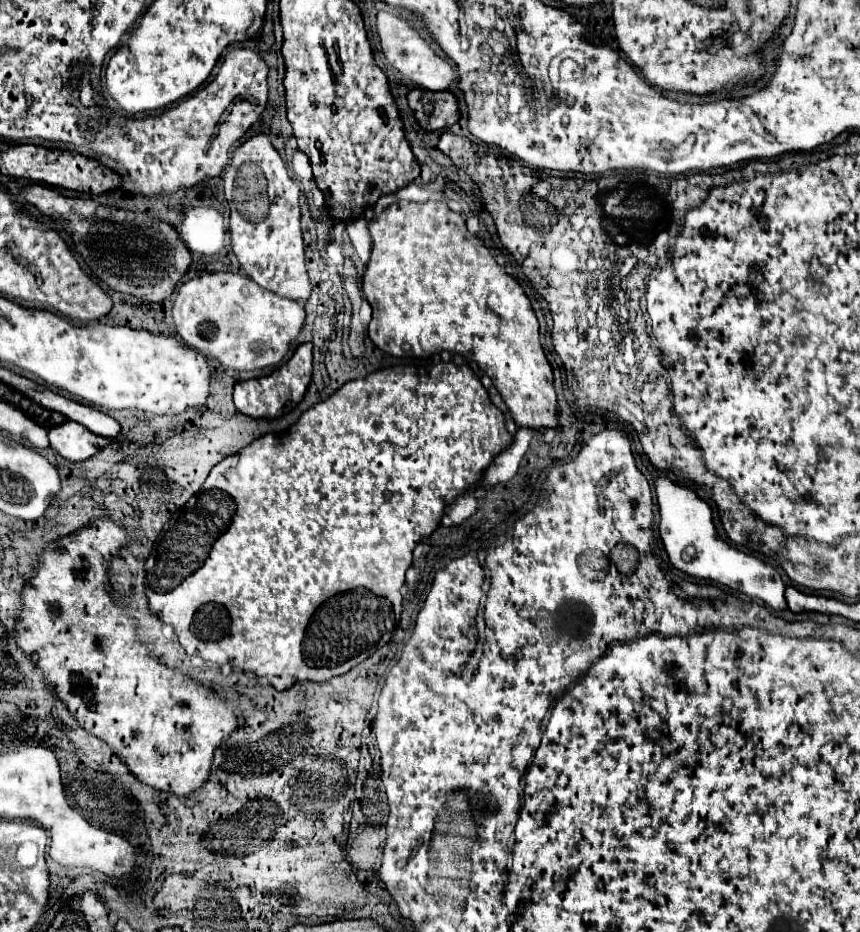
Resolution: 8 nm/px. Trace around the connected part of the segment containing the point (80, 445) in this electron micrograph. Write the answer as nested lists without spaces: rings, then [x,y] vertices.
[[[65,422],[49,430],[49,442],[51,442],[51,448],[59,452],[65,460],[81,462],[97,454],[111,440],[89,432],[85,426],[77,422]]]

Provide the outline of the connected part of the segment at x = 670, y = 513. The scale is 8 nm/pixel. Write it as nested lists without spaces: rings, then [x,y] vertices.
[[[657,478],[655,490],[657,490],[657,504],[659,504],[659,516],[661,516],[659,536],[675,568],[679,568],[681,572],[697,580],[717,582],[733,590],[739,590],[751,598],[759,598],[773,610],[787,608],[785,582],[781,580],[781,574],[777,572],[777,568],[721,540],[717,536],[717,530],[713,524],[713,512],[707,502],[703,502],[693,490],[673,484],[669,478]]]

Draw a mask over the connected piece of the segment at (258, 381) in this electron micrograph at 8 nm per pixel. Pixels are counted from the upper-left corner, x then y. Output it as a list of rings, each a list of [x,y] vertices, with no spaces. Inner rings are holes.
[[[305,342],[301,344],[293,358],[289,362],[285,362],[281,368],[277,368],[273,374],[263,376],[263,378],[253,378],[253,380],[243,380],[235,384],[235,408],[251,418],[281,418],[285,414],[289,414],[301,400],[303,394],[311,382],[311,362],[313,362],[313,344]]]

